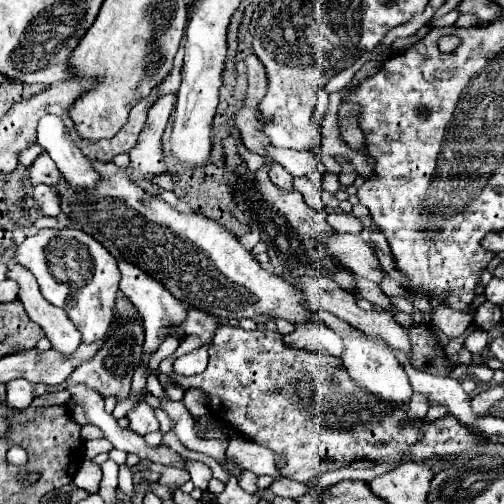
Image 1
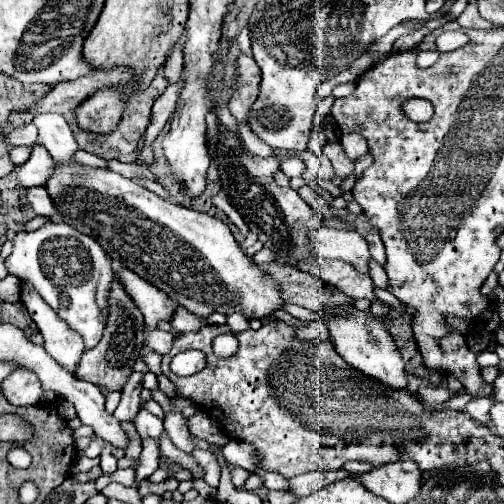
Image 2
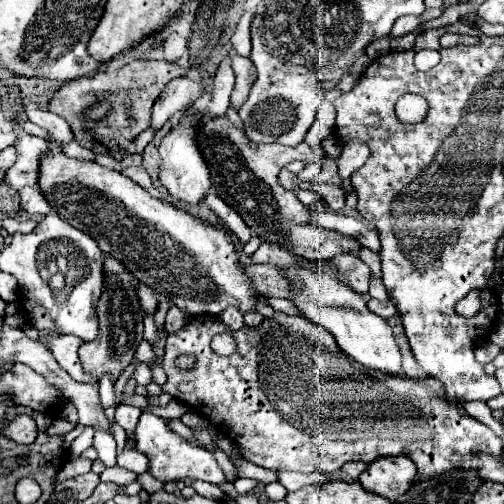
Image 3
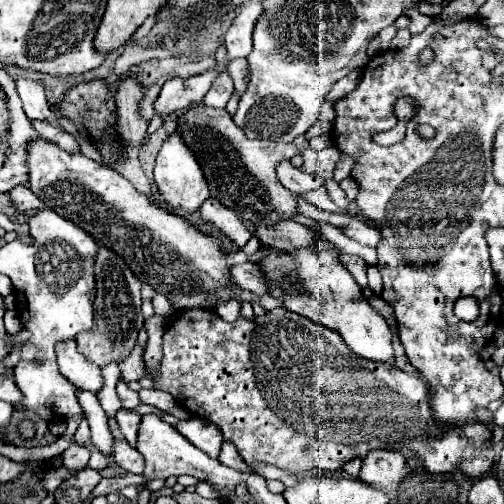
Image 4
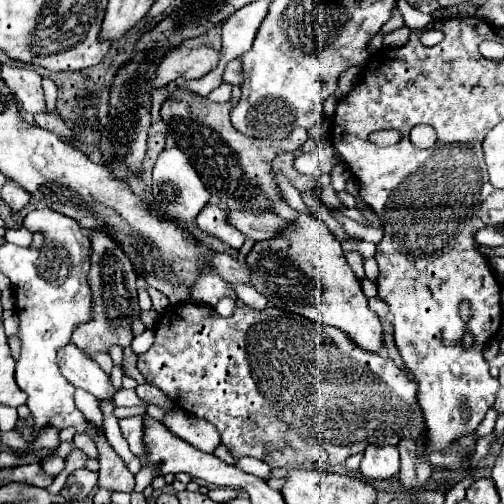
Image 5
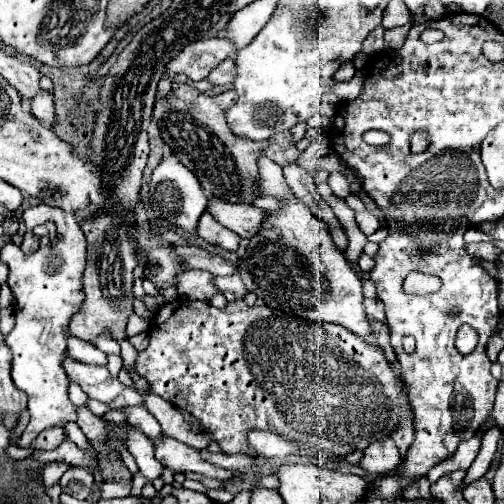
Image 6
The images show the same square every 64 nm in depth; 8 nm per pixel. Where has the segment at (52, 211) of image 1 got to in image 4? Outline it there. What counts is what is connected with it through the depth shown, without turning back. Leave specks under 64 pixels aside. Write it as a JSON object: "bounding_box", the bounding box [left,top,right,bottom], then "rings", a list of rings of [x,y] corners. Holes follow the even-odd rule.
{"bounding_box":[10,186,46,212],"rings":[[[16,186],[14,190],[10,190],[10,196],[12,196],[12,202],[14,206],[20,210],[20,212],[36,212],[36,210],[42,210],[46,208],[44,202],[28,188],[28,186]]]}

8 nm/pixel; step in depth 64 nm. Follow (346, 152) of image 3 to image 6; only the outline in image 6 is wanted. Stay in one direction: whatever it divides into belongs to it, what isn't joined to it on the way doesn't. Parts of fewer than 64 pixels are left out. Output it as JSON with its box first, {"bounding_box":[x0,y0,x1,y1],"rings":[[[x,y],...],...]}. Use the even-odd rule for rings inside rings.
{"bounding_box":[328,172,350,200],"rings":[[[332,172],[330,178],[328,178],[328,184],[330,184],[332,192],[334,192],[338,198],[342,198],[342,200],[344,200],[344,198],[348,196],[348,192],[350,192],[348,180],[346,180],[346,176],[344,176],[342,172]]]}

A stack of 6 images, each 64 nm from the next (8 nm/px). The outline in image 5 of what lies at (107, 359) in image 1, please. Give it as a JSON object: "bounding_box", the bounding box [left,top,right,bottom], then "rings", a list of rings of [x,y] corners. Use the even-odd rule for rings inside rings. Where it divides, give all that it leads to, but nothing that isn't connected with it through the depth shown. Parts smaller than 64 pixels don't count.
{"bounding_box":[72,232,140,354],"rings":[[[92,232],[92,268],[88,274],[88,282],[92,288],[92,320],[88,324],[80,324],[74,334],[72,342],[86,350],[88,354],[104,352],[108,354],[110,346],[128,348],[134,334],[132,322],[140,320],[140,306],[138,306],[138,288],[136,288],[136,274],[132,262],[122,252],[122,248],[108,238],[104,232]]]}

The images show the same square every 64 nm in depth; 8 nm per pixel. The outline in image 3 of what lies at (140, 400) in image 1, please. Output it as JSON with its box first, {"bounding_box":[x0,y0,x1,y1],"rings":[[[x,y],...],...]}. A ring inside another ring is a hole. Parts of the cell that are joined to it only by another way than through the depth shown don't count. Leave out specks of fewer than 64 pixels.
{"bounding_box":[136,412,226,485],"rings":[[[142,412],[138,426],[136,426],[136,442],[138,442],[138,450],[150,458],[150,474],[160,482],[200,478],[200,480],[206,480],[210,484],[220,485],[226,480],[224,472],[216,464],[216,458],[212,452],[198,448],[198,446],[190,446],[188,442],[186,442],[186,452],[182,452],[184,440],[180,436],[176,436],[174,432],[170,432],[166,426],[166,420],[156,416],[156,414]]]}

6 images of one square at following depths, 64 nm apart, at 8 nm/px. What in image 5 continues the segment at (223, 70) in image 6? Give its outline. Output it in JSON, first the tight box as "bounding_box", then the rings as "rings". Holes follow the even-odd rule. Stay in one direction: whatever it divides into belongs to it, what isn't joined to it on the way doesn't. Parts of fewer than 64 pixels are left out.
{"bounding_box":[224,60,242,86],"rings":[[[240,60],[228,62],[228,66],[224,70],[224,80],[234,84],[234,86],[240,86],[240,80],[242,80],[242,64],[240,64]]]}

